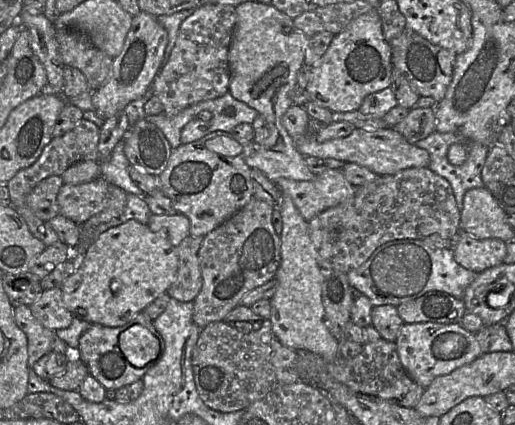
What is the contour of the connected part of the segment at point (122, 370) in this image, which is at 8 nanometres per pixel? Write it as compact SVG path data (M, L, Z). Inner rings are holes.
M144 311L139 312L131 321L121 327L107 327L99 324L91 324L79 338L79 345L77 348L79 359L87 366L89 374L91 374L105 389L117 390L121 387L129 386L135 381L142 379L146 372L155 364L155 362L150 362L145 367L136 368L129 363L120 350L118 345L119 335L135 324L139 324L151 330L153 334L157 336L161 344L162 353L164 349L164 340L155 329L153 321Z

